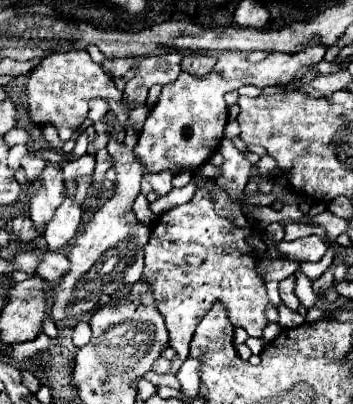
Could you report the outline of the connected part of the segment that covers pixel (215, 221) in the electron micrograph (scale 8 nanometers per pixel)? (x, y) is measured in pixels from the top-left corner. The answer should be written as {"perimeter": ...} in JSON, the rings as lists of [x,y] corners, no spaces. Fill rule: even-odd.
{"perimeter":[[[205,178],[205,184],[199,186],[191,202],[161,214],[145,248],[143,280],[151,286],[155,306],[165,318],[169,346],[179,354],[171,362],[173,374],[189,356],[191,336],[213,302],[223,302],[233,326],[247,330],[249,336],[261,338],[269,324],[265,316],[269,306],[265,280],[257,274],[255,248],[249,244],[253,230],[249,226],[239,228],[231,218],[215,212],[215,202],[207,188],[215,182],[217,178]]]}

